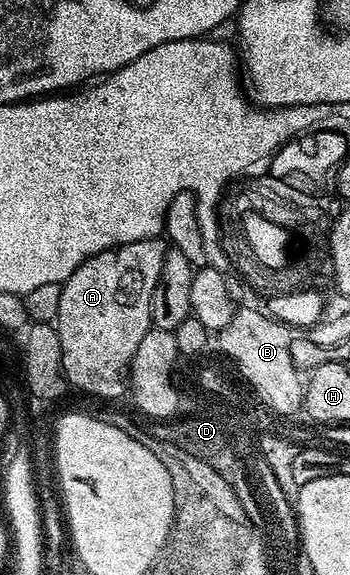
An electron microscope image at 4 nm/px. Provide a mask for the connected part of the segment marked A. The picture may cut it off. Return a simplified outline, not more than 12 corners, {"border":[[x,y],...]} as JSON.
{"border":[[169,246],[88,258],[60,285],[62,367],[125,392]]}

